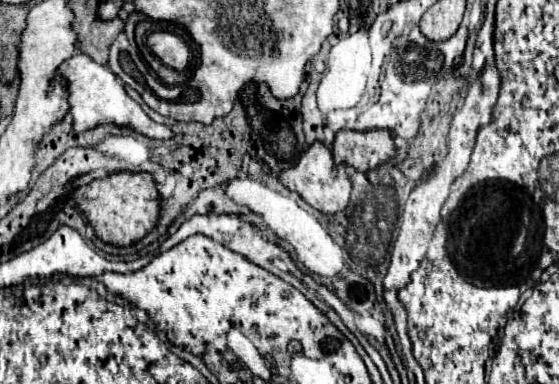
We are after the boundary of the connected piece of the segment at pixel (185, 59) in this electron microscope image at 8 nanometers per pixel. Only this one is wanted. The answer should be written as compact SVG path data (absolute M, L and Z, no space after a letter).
M153 33L147 37L151 51L169 67L183 71L189 63L189 49L185 41L173 33Z

